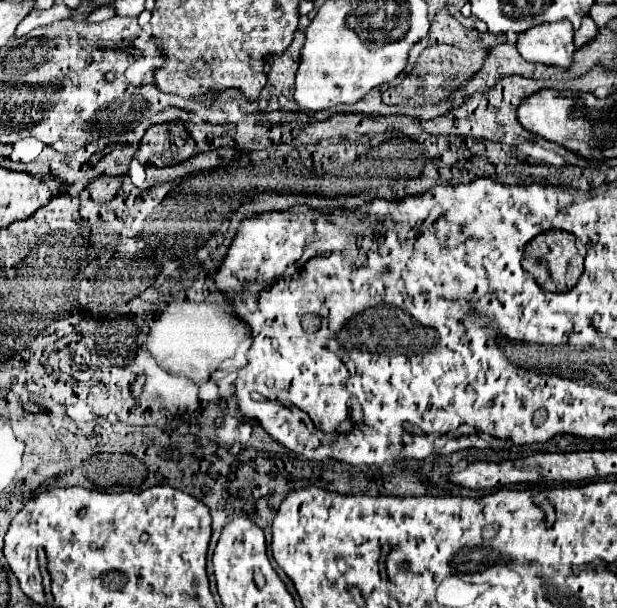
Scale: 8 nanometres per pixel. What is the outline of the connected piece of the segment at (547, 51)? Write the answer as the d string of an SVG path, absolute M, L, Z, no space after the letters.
M570 21L542 23L518 35L516 43L526 61L568 69L574 61L574 29Z

